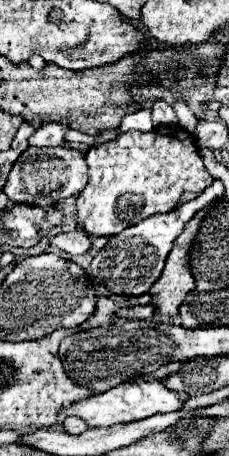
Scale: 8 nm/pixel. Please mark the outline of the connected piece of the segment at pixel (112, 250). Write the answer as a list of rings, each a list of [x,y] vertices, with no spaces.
[[[175,210],[161,216],[151,216],[149,220],[141,220],[133,228],[125,228],[125,232],[109,238],[109,242],[97,252],[97,256],[91,262],[91,276],[115,294],[141,296],[149,292],[149,288],[161,276],[165,258],[171,252],[175,240],[177,240]]]

